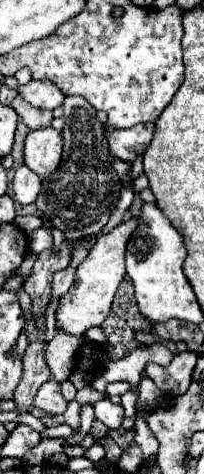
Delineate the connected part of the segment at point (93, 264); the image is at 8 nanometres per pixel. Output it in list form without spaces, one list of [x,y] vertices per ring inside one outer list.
[[[132,217],[130,221],[116,225],[110,233],[98,235],[88,257],[76,269],[76,281],[74,281],[72,289],[66,295],[60,297],[60,305],[58,305],[58,311],[56,311],[56,323],[66,333],[84,335],[90,327],[102,325],[102,321],[108,317],[112,299],[114,299],[120,283],[126,277],[126,269],[124,269],[126,245],[128,245],[132,231],[138,227],[138,223],[140,223],[140,219]]]

